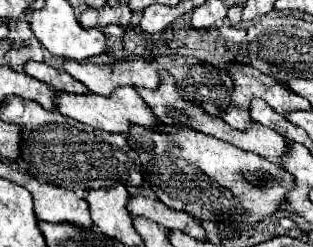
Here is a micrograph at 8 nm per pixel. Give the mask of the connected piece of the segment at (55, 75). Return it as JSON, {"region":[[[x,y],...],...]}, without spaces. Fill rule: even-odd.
{"region":[[[27,61],[23,65],[23,71],[39,81],[43,81],[45,85],[59,89],[59,91],[69,91],[69,93],[87,93],[87,87],[83,83],[79,83],[77,79],[73,79],[69,73],[59,71],[47,63],[35,63],[35,61]]]}

